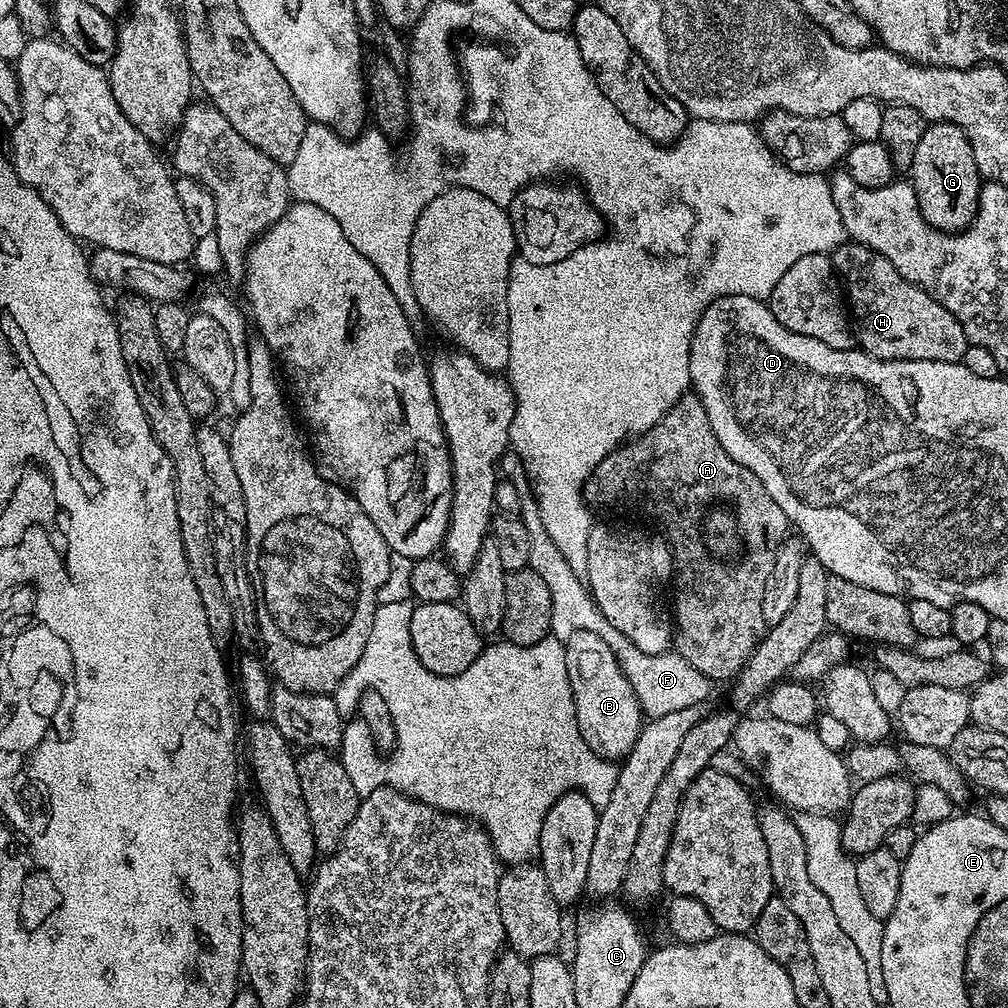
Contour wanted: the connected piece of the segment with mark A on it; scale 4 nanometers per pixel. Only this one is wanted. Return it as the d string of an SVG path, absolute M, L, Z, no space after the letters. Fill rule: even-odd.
M695 394L683 396L649 432L621 444L596 467L596 471L592 473L592 479L586 485L586 496L589 501L597 500L600 504L625 504L628 508L641 508L646 515L653 516L654 519L661 520L664 523L662 532L668 541L668 545L672 548L672 558L676 571L674 576L676 597L672 600L672 608L670 604L670 612L674 617L675 651L690 666L694 667L695 670L700 670L711 681L731 681L742 667L746 616L750 615L751 612L753 614L759 613L760 603L764 600L764 592L768 588L768 581L772 579L772 571L776 565L776 552L789 535L790 525L786 514L782 514L782 506L778 506L778 502L774 502L774 498L770 498L766 486L762 486L762 482L758 482L758 478L754 478L754 474L750 474L750 470L746 470L746 466L734 462L734 458L730 458L730 454L726 454L726 450L722 450L722 442L718 442L718 438L710 426L710 418L706 418L706 406L702 406L702 402Z

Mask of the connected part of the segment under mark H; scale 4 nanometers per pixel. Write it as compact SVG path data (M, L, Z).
M845 242L833 248L832 267L842 281L859 347L879 360L961 363L968 339L954 314L926 290L911 284L882 254L865 244Z

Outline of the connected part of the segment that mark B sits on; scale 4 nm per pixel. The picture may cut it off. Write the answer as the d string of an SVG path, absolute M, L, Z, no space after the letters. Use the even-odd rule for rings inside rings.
M590 630L575 631L564 645L564 653L580 733L590 750L605 760L619 761L628 755L642 727L639 698L624 677L610 646L598 634Z

